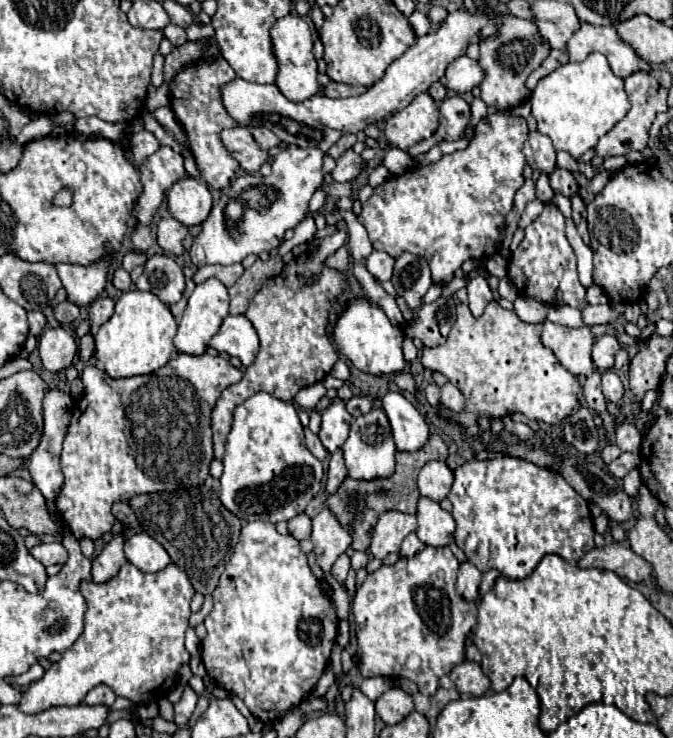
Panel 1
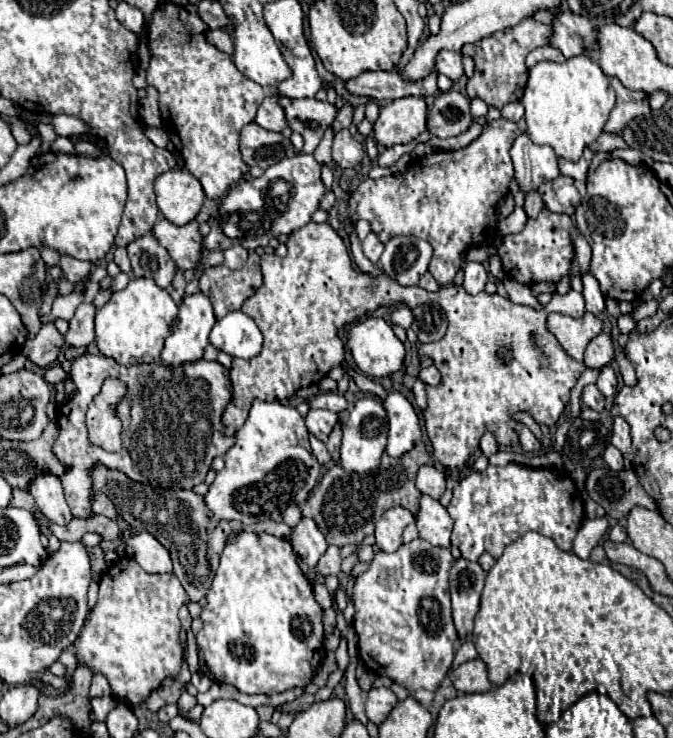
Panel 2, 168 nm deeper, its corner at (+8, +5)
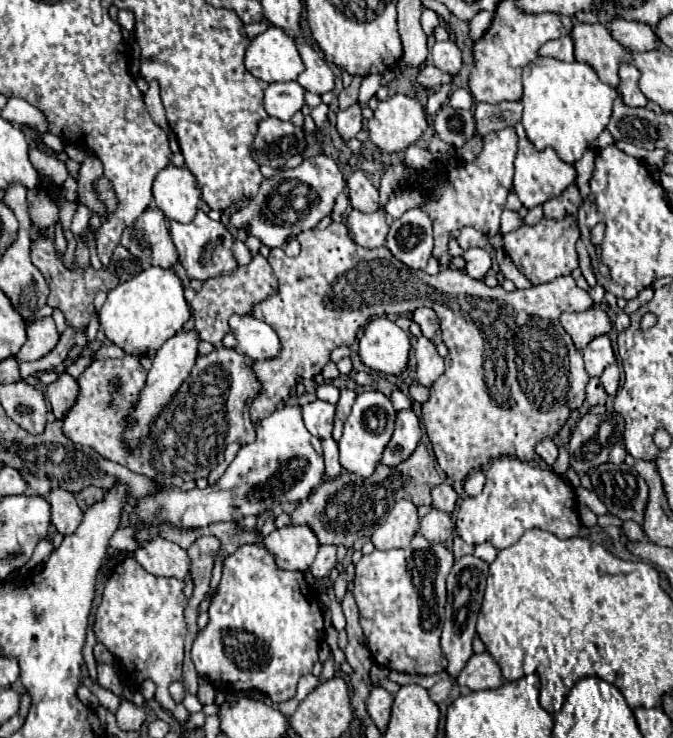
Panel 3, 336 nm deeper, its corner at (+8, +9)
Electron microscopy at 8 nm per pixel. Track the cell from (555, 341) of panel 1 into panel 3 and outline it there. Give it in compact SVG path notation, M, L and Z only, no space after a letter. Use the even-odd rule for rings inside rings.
M590 307L582 313L564 313L560 323L578 349L584 349L594 337L606 335L612 329L608 315L600 307Z

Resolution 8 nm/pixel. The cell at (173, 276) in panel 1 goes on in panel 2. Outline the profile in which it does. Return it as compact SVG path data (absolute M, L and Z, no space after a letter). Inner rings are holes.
M152 233L136 239L128 247L128 255L132 261L134 277L150 277L156 281L158 287L166 289L176 273L176 263L170 259L168 251L160 247Z

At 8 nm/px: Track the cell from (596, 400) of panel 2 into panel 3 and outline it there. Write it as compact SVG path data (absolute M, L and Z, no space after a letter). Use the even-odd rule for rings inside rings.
M592 377L590 383L588 383L588 387L586 387L586 401L588 401L588 405L590 405L590 407L594 407L594 405L604 405L604 403L606 403L606 397L608 397L608 395L606 395L600 379L598 379L598 377Z

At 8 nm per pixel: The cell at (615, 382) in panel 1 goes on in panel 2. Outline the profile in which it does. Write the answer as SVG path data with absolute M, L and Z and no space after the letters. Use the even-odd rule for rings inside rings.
M602 367L600 377L596 381L596 387L604 393L604 397L614 397L616 395L616 375L612 371L612 367Z

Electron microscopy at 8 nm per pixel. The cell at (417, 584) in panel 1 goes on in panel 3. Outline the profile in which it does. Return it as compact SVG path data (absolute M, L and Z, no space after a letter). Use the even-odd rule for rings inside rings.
M420 533L406 549L374 551L356 565L354 599L360 609L360 625L374 661L400 673L440 673L446 657L440 649L440 633L446 605L446 575L454 557L444 543L432 545Z

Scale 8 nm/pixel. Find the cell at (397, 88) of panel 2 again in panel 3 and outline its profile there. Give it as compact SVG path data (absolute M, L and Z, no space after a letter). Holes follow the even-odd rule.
M424 65L420 68L420 75L415 81L415 86L420 89L430 89L438 85L448 85L452 83L454 75L448 75L448 73L442 73L440 69L436 68L434 65Z

